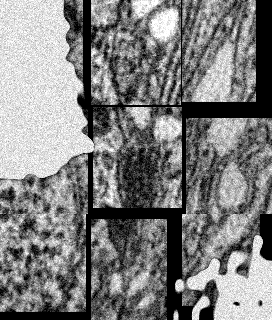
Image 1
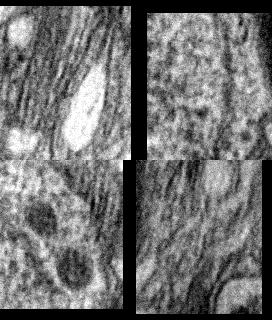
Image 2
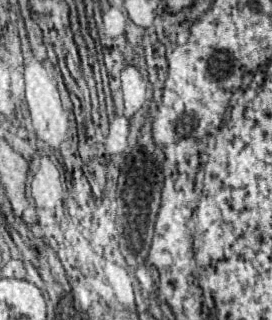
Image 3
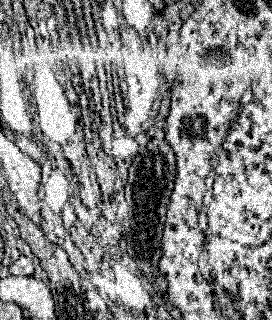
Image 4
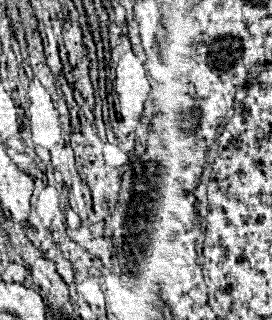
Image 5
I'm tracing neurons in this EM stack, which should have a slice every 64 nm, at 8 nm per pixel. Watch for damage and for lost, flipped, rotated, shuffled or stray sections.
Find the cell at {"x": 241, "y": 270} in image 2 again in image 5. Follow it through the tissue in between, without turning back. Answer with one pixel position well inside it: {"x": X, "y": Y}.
{"x": 16, "y": 274}

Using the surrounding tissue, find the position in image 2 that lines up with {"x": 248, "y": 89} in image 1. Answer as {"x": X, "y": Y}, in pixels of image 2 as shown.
{"x": 122, "y": 100}

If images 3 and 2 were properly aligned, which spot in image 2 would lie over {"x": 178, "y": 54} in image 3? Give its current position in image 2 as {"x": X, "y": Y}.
{"x": 80, "y": 203}

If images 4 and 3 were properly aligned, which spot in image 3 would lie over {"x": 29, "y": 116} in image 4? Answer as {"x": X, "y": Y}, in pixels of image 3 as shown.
{"x": 21, "y": 117}

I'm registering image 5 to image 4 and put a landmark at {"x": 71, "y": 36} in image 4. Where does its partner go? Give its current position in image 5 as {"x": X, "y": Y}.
{"x": 78, "y": 41}

